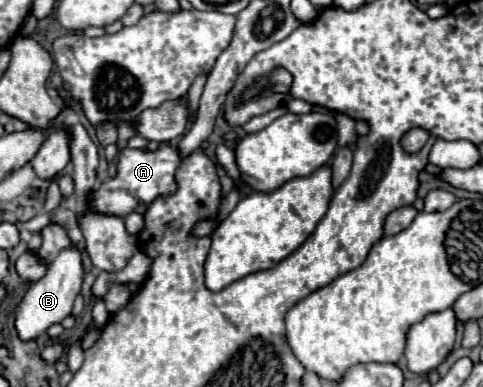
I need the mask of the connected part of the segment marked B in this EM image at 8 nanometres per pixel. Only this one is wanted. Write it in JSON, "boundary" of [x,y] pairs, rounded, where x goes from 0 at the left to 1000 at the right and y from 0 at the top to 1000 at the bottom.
{"boundary":[[[157,630],[128,646],[116,672],[99,687],[99,703],[91,718],[83,718],[66,744],[54,755],[50,775],[33,796],[33,853],[46,879],[70,879],[83,858],[99,853],[99,842],[128,832],[145,806],[153,770],[166,760],[174,724],[174,687],[170,687],[170,656]]]}

